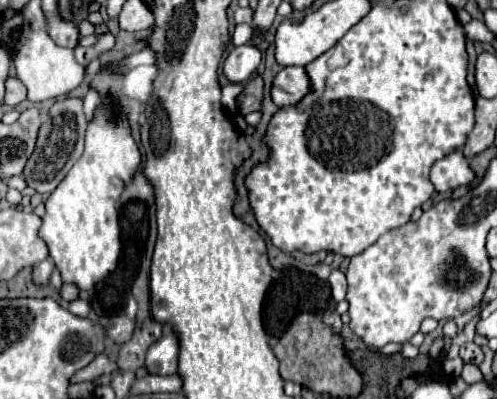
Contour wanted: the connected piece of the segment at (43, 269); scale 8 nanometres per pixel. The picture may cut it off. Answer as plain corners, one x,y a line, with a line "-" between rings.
43,260
43,262
35,264
35,266
33,266
33,274
31,274
33,284
35,284
35,286
49,286
51,272
53,272
51,260

